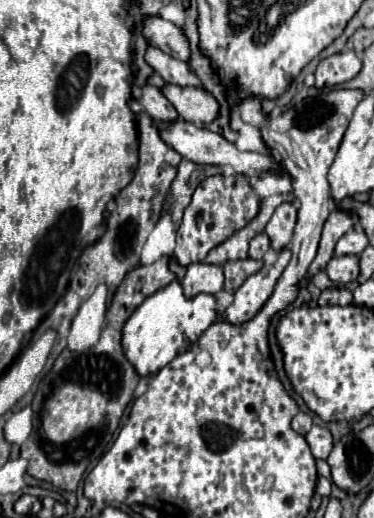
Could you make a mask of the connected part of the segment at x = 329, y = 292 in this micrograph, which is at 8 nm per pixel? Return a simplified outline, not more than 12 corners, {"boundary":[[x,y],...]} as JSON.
{"boundary":[[344,288],[322,290],[318,304],[350,304],[352,292]]}

